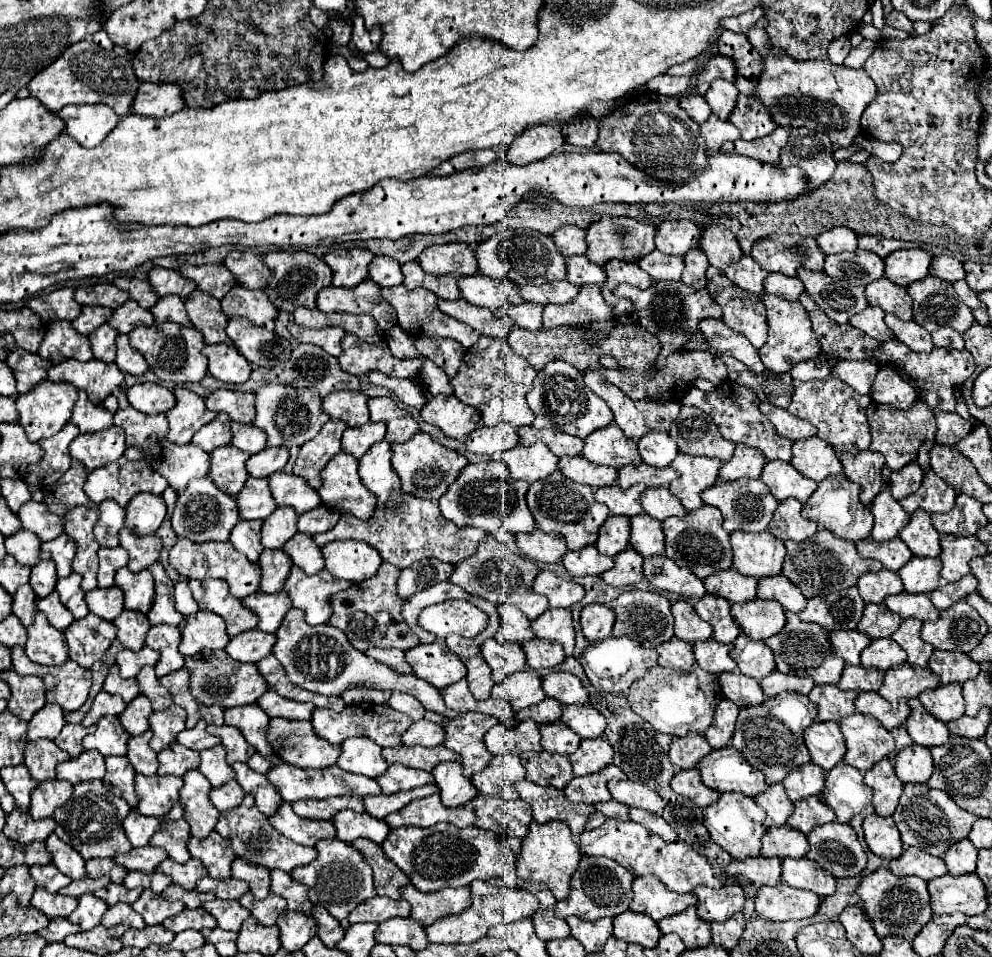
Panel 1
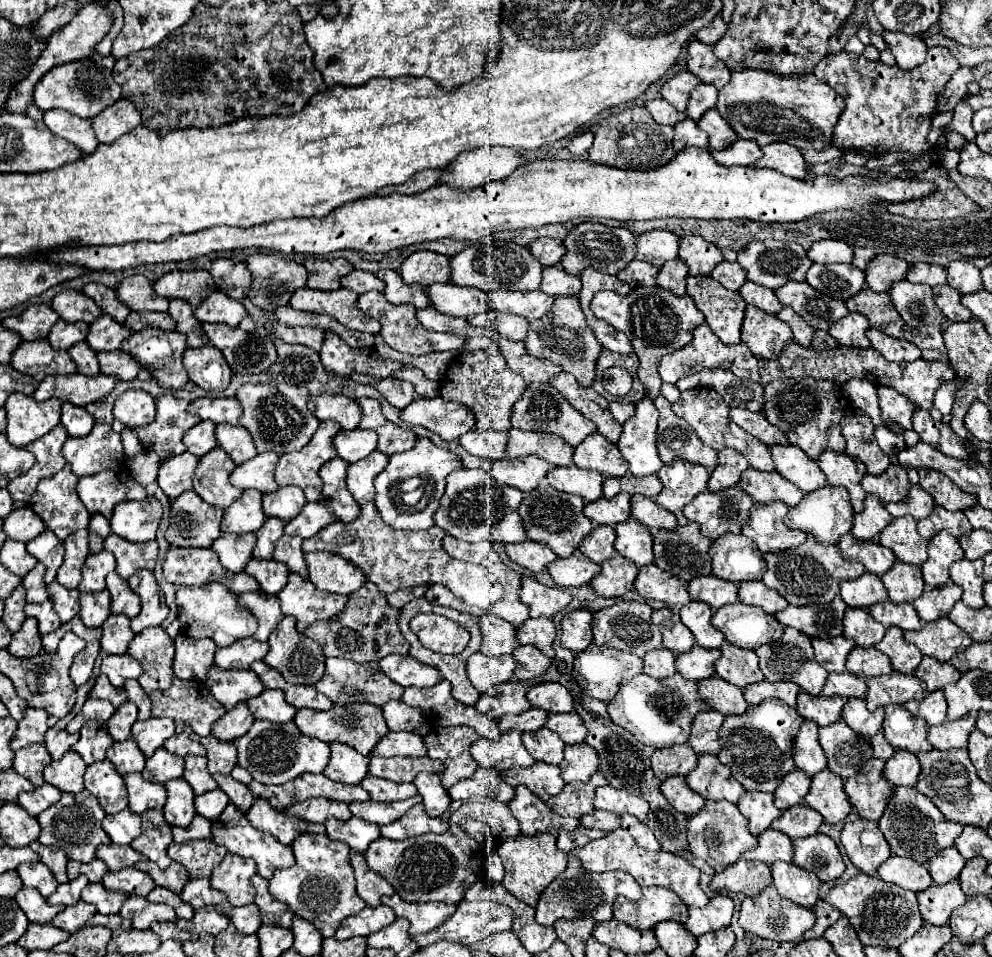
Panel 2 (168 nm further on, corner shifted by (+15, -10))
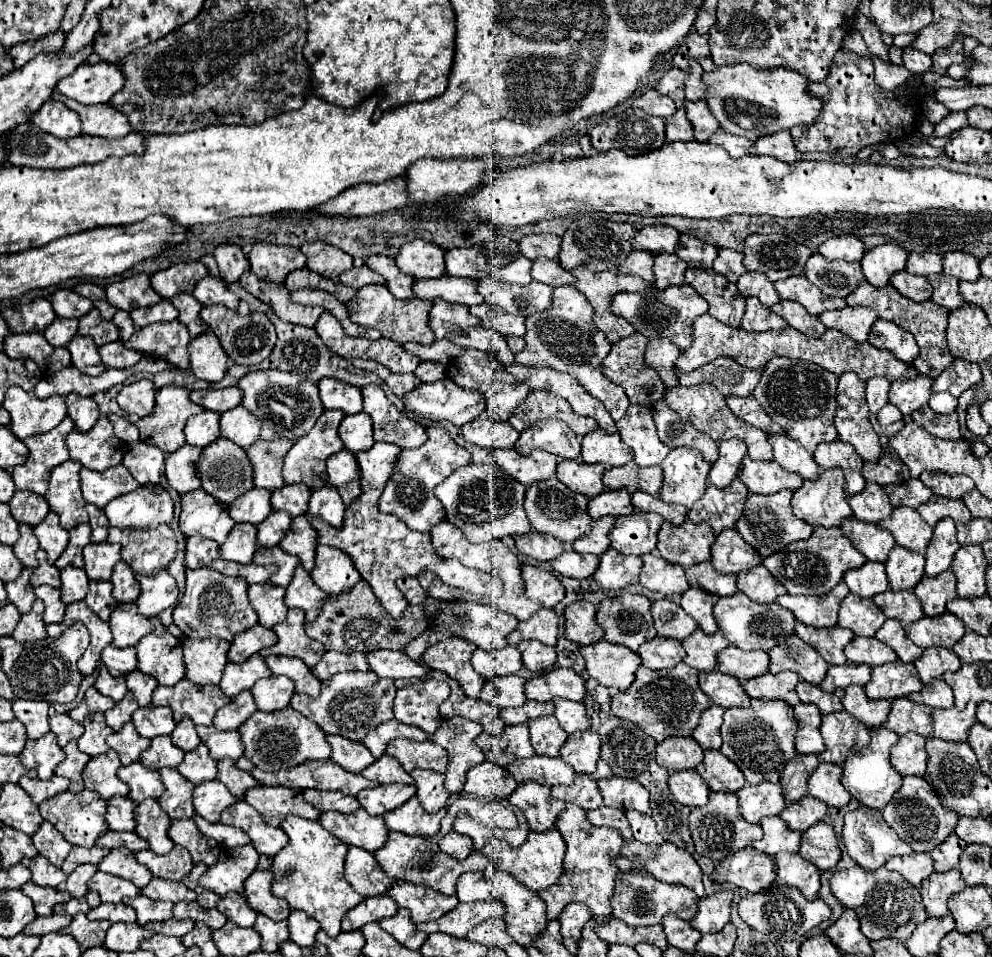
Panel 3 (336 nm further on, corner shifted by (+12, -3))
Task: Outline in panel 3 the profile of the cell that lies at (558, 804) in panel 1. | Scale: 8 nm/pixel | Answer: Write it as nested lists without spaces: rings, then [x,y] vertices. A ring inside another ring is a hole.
[[[535,782],[521,784],[513,792],[509,802],[523,812],[529,828],[535,832],[543,832],[555,826],[555,820],[563,810],[563,802],[555,800],[549,794],[549,786],[541,786]]]

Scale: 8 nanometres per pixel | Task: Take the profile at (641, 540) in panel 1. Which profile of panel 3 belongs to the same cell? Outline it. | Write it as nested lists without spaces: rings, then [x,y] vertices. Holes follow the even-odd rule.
[[[633,512],[629,516],[619,516],[611,532],[611,548],[621,554],[649,554],[657,546],[657,532],[661,524],[663,518],[649,512]]]

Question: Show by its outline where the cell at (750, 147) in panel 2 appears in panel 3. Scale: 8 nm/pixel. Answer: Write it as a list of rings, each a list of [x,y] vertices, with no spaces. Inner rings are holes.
[[[717,128],[715,134],[709,138],[709,142],[723,146],[723,148],[729,152],[731,158],[741,158],[741,156],[745,156],[745,154],[749,152],[751,144],[753,144],[753,142],[751,142],[749,138],[745,138],[745,136],[733,136],[733,134],[723,132],[723,128]]]

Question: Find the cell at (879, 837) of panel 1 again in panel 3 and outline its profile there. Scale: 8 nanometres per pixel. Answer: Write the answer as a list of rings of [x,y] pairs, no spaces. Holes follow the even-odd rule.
[[[859,806],[851,812],[845,814],[845,826],[843,826],[843,844],[849,852],[849,856],[863,868],[867,870],[877,870],[881,866],[885,866],[885,862],[893,856],[905,856],[911,854],[911,846],[907,842],[903,842],[883,820],[879,810],[867,808],[867,806]]]

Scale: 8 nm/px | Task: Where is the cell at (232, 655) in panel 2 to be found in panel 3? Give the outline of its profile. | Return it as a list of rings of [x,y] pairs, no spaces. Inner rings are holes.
[[[255,624],[255,628],[235,636],[229,648],[229,662],[243,662],[257,654],[259,650],[273,646],[277,642],[277,634],[271,628]]]

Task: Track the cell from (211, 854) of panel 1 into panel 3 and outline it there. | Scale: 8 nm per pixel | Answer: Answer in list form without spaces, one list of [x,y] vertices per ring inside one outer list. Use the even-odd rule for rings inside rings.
[[[191,818],[171,820],[167,834],[175,844],[189,850],[193,862],[203,862],[203,864],[211,866],[219,858],[219,852],[221,852],[219,844],[213,838],[201,834],[201,830],[197,828],[197,824]]]

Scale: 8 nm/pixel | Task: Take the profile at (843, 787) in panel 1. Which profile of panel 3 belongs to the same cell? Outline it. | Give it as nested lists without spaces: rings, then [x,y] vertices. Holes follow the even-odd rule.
[[[823,762],[809,778],[809,794],[823,800],[827,806],[847,806],[851,794],[841,786],[841,766]]]

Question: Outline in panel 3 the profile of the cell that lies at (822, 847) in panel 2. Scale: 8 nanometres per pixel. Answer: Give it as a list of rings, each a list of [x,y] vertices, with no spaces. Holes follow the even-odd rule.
[[[819,822],[811,826],[809,830],[805,830],[801,838],[799,854],[805,860],[813,862],[819,870],[829,870],[837,866],[841,858],[841,850],[839,850],[839,842],[835,838],[833,828],[825,822]]]

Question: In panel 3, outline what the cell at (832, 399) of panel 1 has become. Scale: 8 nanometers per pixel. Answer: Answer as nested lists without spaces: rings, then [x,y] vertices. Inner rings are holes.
[[[775,356],[763,368],[761,380],[757,384],[757,402],[765,408],[765,412],[785,430],[787,436],[801,442],[809,452],[817,448],[821,442],[833,442],[837,438],[833,416],[835,416],[835,388],[837,378],[829,370],[807,362],[793,360],[787,356]]]

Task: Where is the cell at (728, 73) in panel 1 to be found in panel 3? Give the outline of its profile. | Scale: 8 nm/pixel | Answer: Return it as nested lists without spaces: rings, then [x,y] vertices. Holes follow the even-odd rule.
[[[671,68],[669,72],[665,72],[665,76],[657,82],[657,92],[663,94],[663,96],[669,96],[677,108],[683,106],[685,102],[685,94],[683,94],[683,88],[685,88],[685,76],[687,72],[679,70],[679,68]]]

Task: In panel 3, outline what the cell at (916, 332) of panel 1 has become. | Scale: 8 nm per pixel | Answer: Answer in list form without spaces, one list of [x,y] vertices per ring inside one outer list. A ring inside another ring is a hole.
[[[877,320],[869,332],[869,342],[875,348],[883,348],[889,350],[891,354],[895,354],[895,358],[903,360],[903,362],[913,362],[919,354],[917,342],[911,336],[911,332],[899,328],[893,322],[887,320]]]

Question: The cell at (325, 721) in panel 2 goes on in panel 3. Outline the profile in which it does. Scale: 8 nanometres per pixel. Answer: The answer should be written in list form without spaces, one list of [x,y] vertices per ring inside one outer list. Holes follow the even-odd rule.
[[[343,672],[325,680],[317,698],[295,692],[291,698],[291,708],[315,720],[325,734],[339,734],[349,740],[361,742],[369,728],[375,728],[393,718],[395,692],[397,690],[393,686],[393,680],[383,680],[373,672]]]

